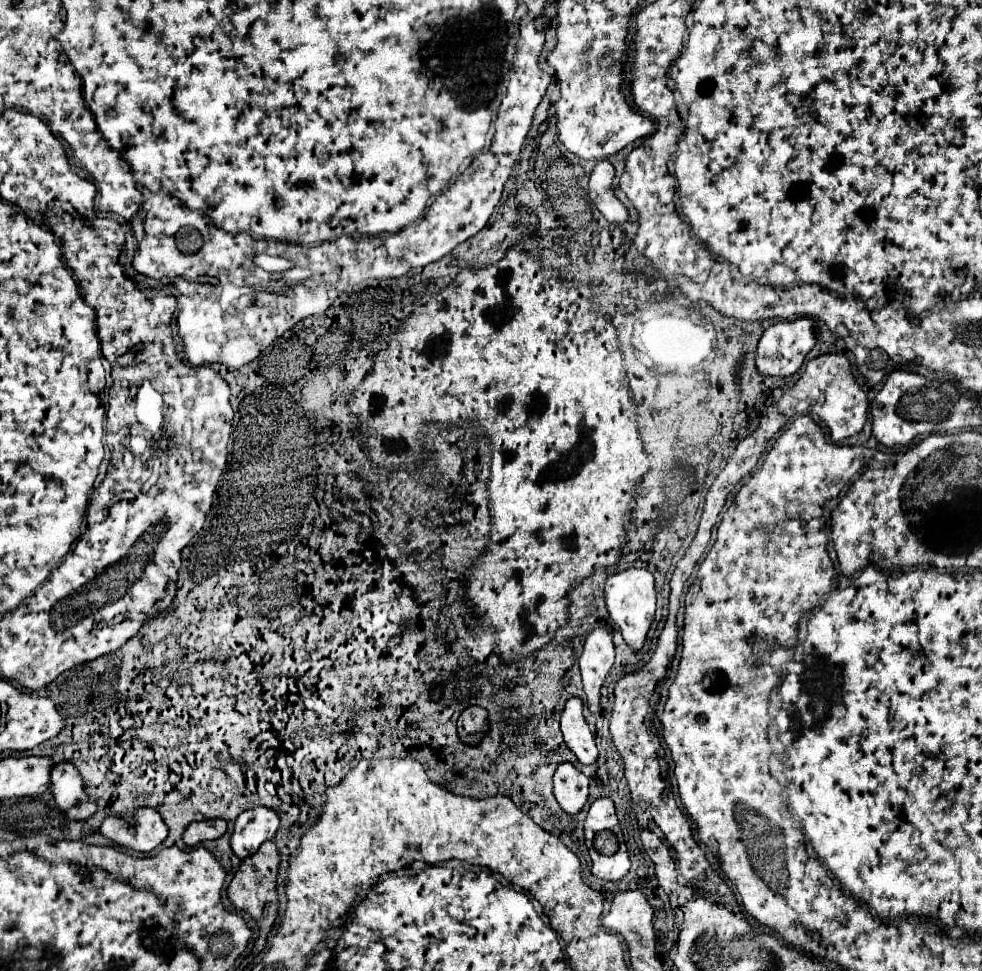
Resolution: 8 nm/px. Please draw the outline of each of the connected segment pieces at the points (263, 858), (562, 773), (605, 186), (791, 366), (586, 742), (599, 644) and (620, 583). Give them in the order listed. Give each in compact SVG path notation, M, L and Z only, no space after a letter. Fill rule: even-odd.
M268 841L264 843L252 857L244 859L238 873L234 875L234 879L230 881L230 887L228 887L228 897L230 901L250 913L256 921L260 921L260 939L258 939L258 947L256 947L256 953L260 953L262 945L264 945L264 939L268 937L272 925L274 925L274 919L278 917L278 895L276 895L276 877L278 877L278 867L280 867L280 851L276 847L274 841ZM264 907L266 907L266 917L264 917Z
M560 763L554 773L554 795L566 813L576 815L588 801L588 779L572 763Z
M598 161L594 167L594 173L588 183L588 195L596 209L610 221L610 223L622 223L628 219L628 209L622 205L622 201L614 195L614 165L610 161Z
M796 319L796 321L780 321L772 327L768 327L758 343L756 351L756 365L762 375L776 375L776 377L786 377L796 373L808 351L816 345L816 321L812 319Z
M578 697L568 699L562 713L562 735L568 749L576 755L582 765L592 765L598 759L598 749L594 743L594 735L588 729L588 723L582 715L584 703Z
M594 629L584 643L580 655L580 671L584 691L588 695L588 709L592 713L600 711L600 687L614 665L614 643L606 629Z
M626 569L608 577L606 581L606 605L610 611L610 619L620 627L624 641L632 647L632 651L640 651L646 633L652 625L654 611L656 611L656 589L654 589L654 575L646 569Z

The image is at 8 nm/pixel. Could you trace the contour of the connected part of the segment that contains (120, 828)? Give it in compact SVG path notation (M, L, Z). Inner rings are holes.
M142 807L142 819L126 821L120 817L106 817L102 827L102 835L118 843L120 847L128 847L140 853L150 853L168 837L168 827L160 813L150 807Z

